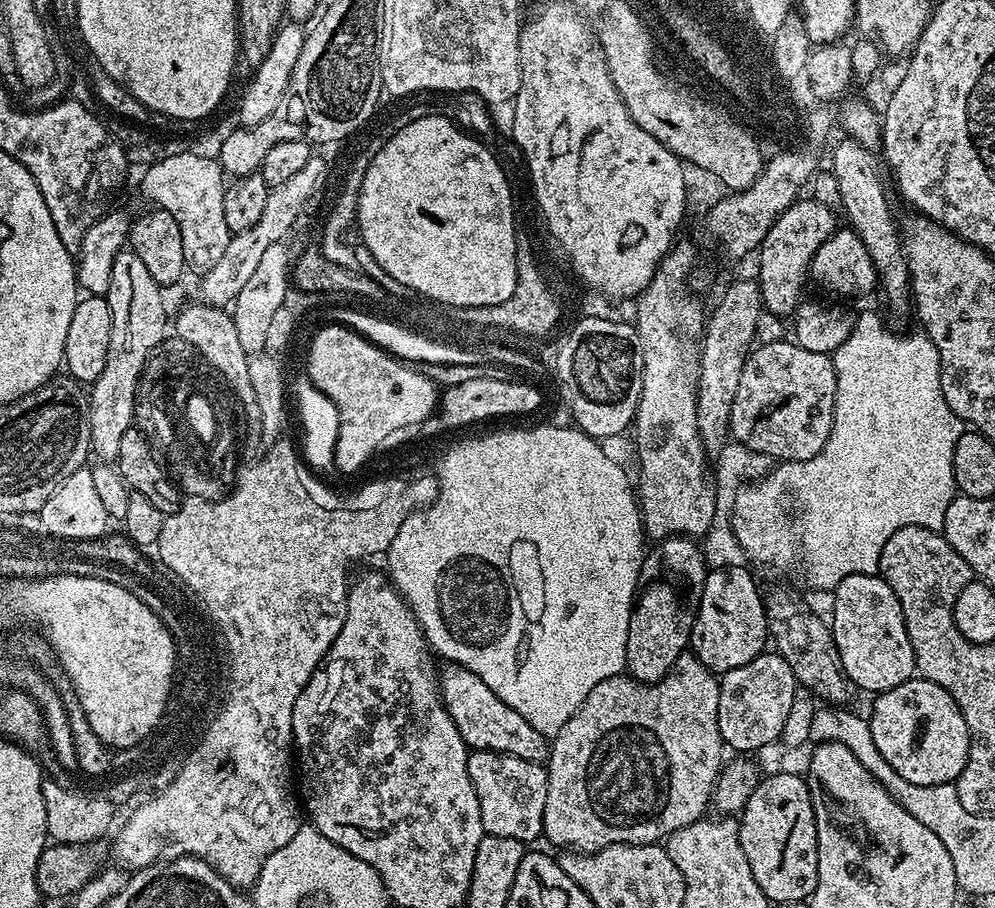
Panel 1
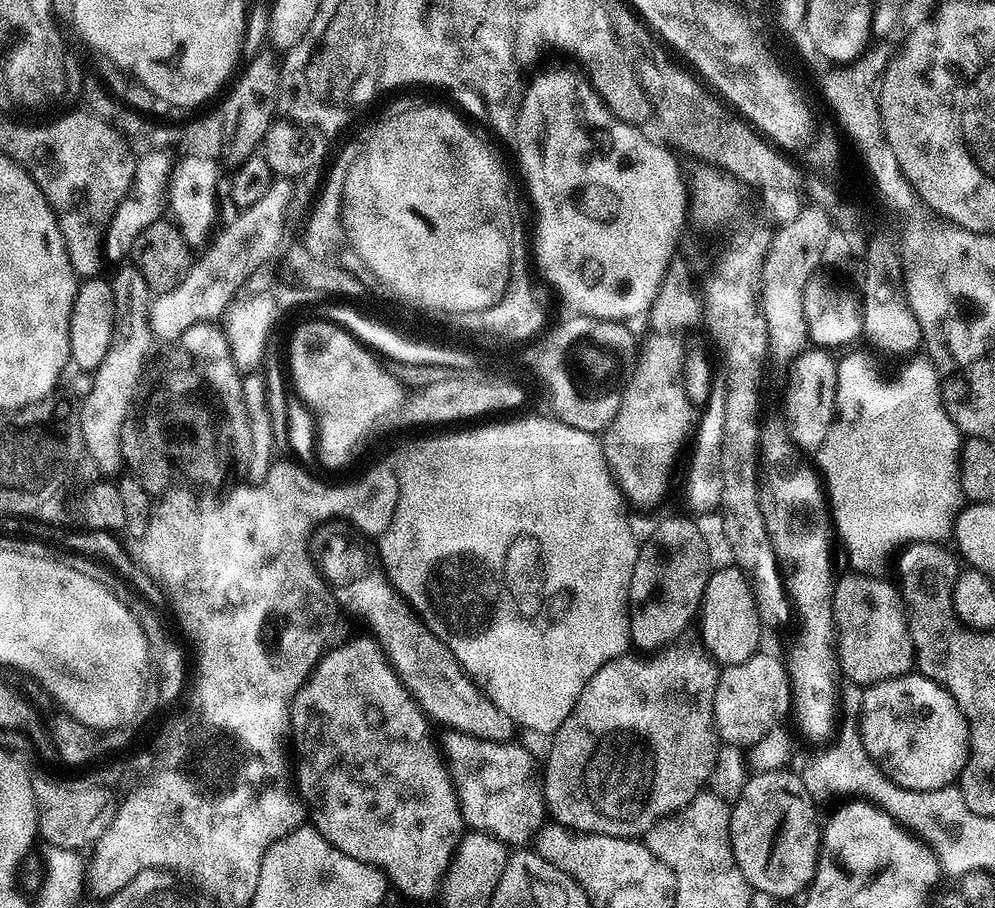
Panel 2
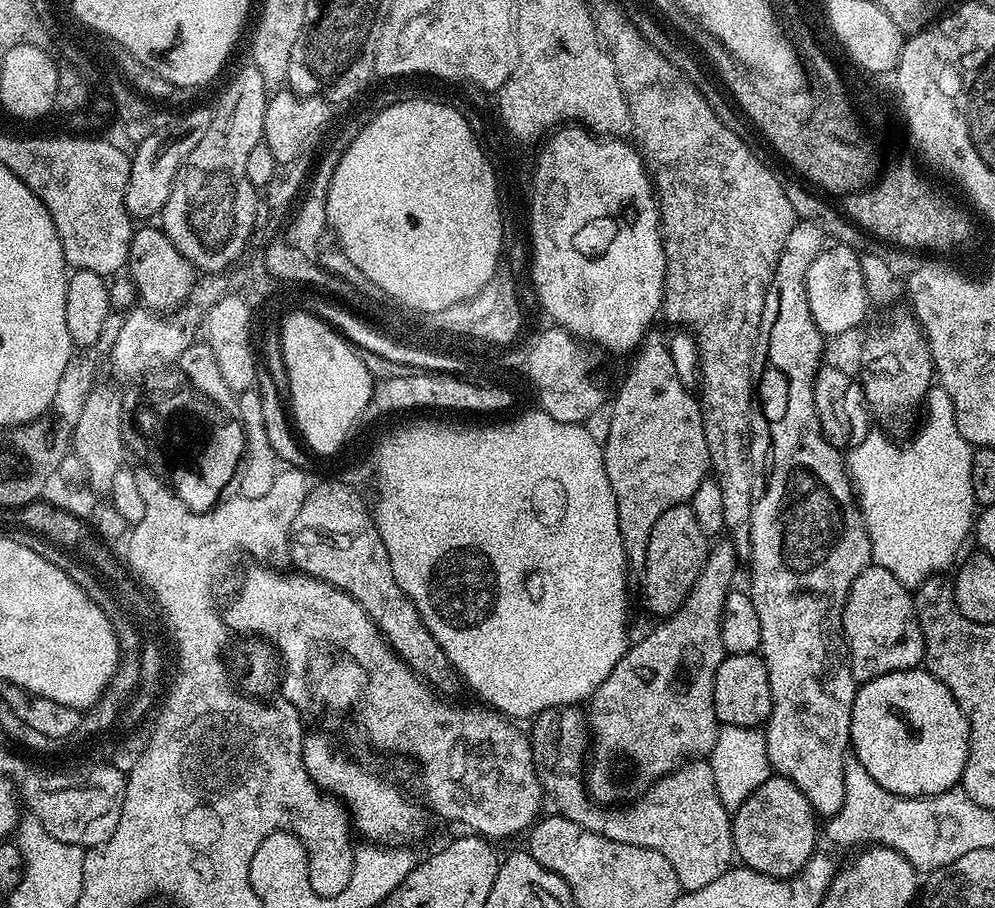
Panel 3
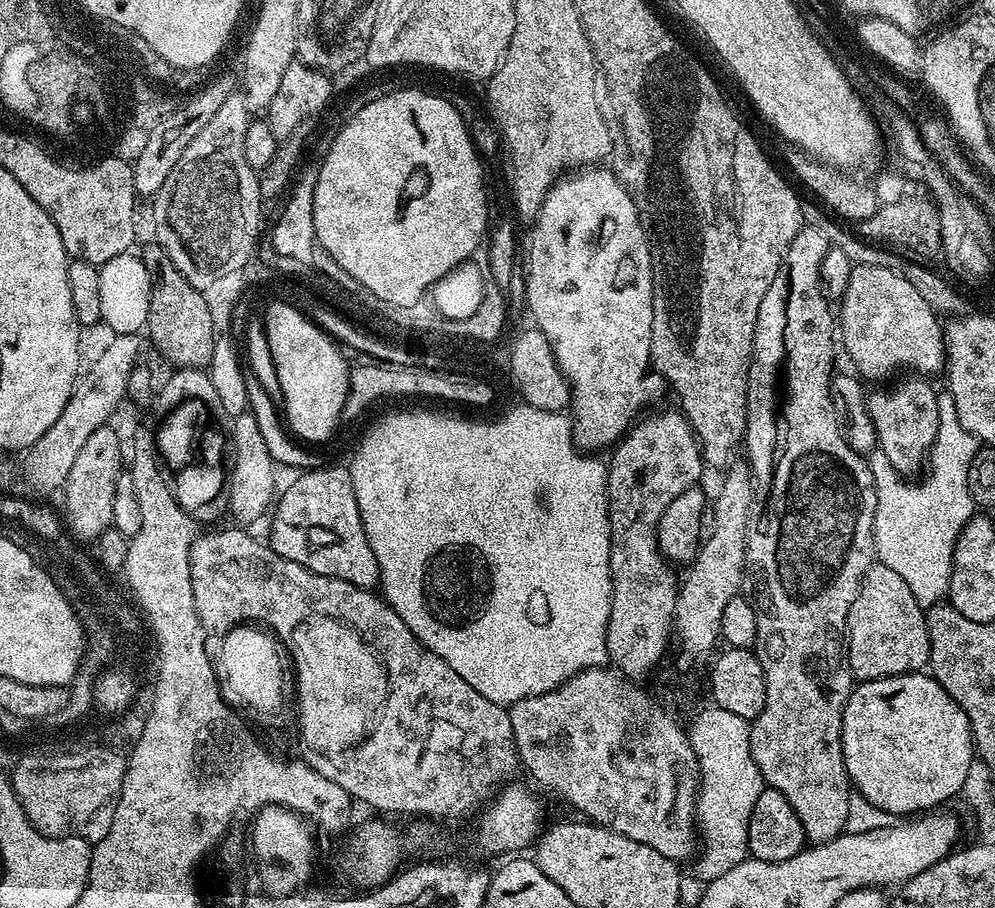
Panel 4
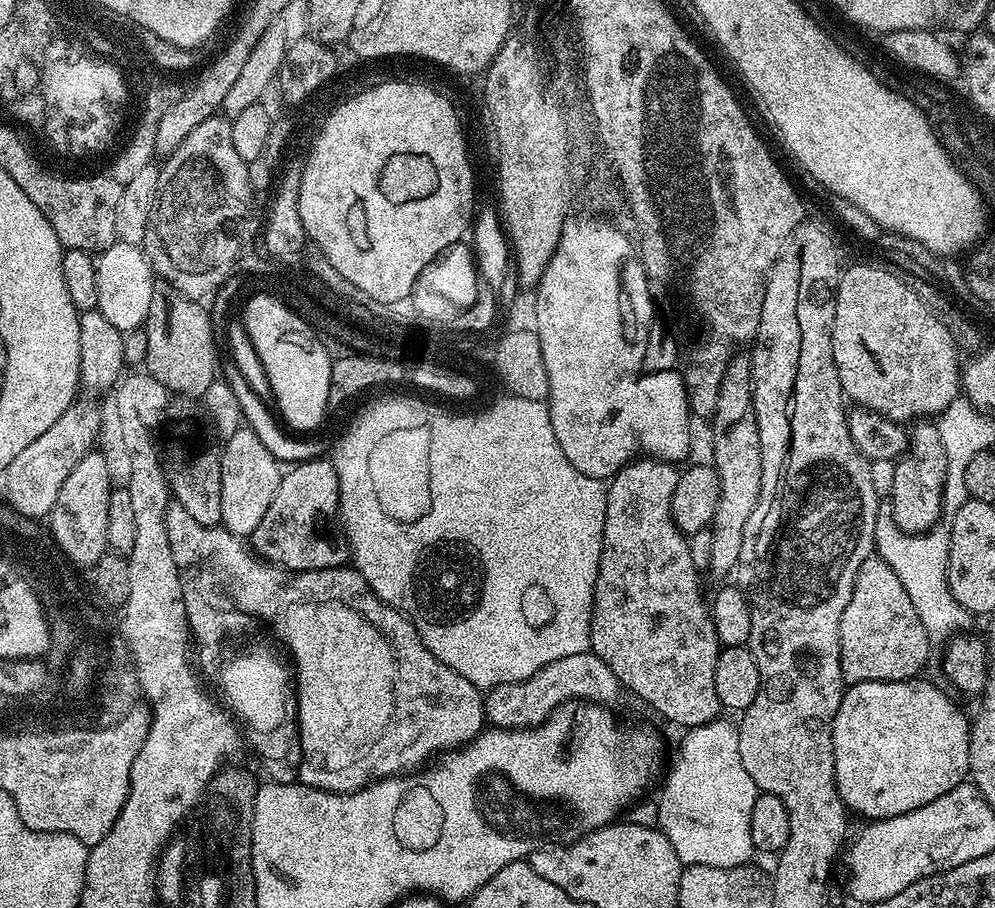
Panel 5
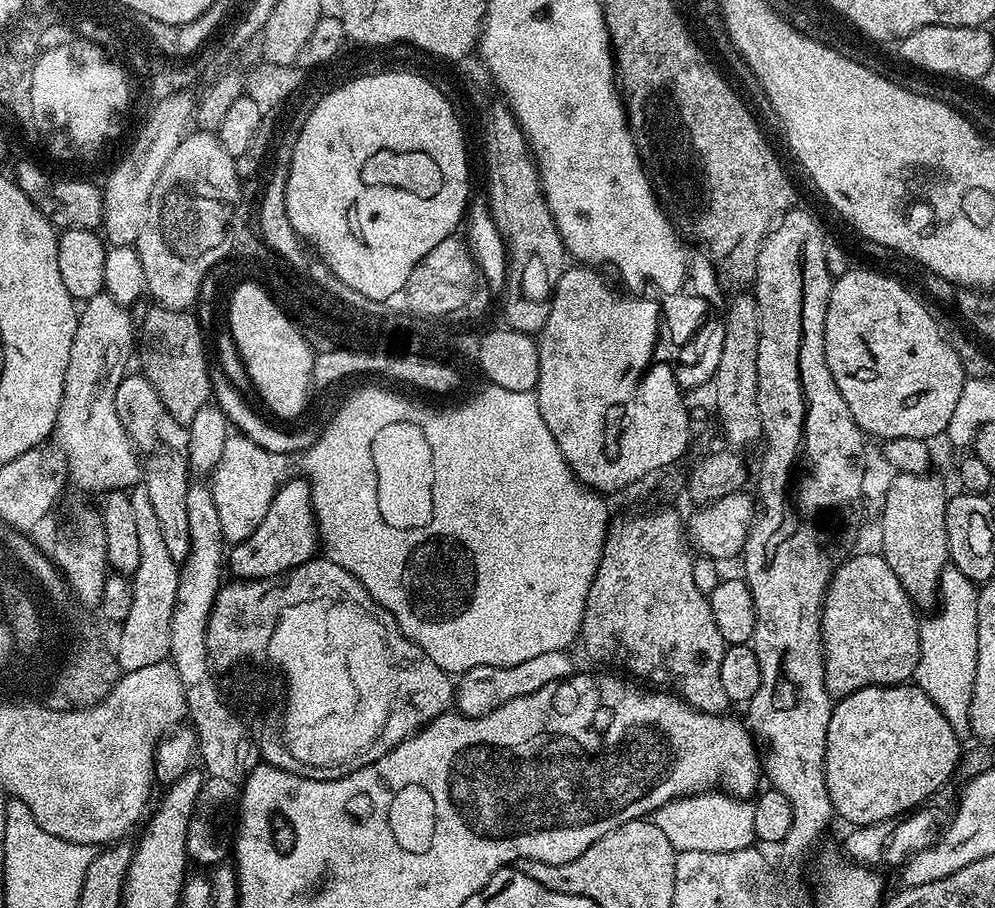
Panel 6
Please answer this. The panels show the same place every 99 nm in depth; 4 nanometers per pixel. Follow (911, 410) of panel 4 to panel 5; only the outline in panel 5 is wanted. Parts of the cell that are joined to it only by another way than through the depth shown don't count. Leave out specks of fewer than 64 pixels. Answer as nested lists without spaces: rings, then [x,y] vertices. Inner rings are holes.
[[[928,418],[913,423],[908,434],[908,448],[904,455],[891,465],[891,468],[890,515],[893,522],[903,532],[927,532],[928,529],[935,528],[942,516],[946,482],[946,446],[939,423]]]

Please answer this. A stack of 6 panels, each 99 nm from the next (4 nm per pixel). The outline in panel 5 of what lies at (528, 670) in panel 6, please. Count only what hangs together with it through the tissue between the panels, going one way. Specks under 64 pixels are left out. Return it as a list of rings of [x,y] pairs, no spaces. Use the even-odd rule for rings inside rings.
[[[591,650],[558,658],[550,666],[542,666],[538,674],[513,684],[499,684],[487,689],[484,696],[484,715],[493,728],[534,728],[541,724],[559,704],[591,702],[605,706],[615,705],[622,689],[614,670],[602,662]]]

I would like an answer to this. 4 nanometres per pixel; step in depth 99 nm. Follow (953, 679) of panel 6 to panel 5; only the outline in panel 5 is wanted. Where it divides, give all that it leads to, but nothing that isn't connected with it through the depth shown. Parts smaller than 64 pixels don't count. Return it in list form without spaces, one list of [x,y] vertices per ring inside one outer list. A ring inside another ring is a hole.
[[[881,510],[876,519],[875,555],[898,574],[898,582],[910,594],[910,602],[914,602],[914,610],[918,610],[918,618],[922,618],[922,626],[926,630],[929,641],[940,646],[963,633],[968,623],[974,620],[972,613],[958,604],[948,585],[948,551],[950,538],[949,525],[937,523],[935,528],[927,532],[903,532],[887,511]]]

